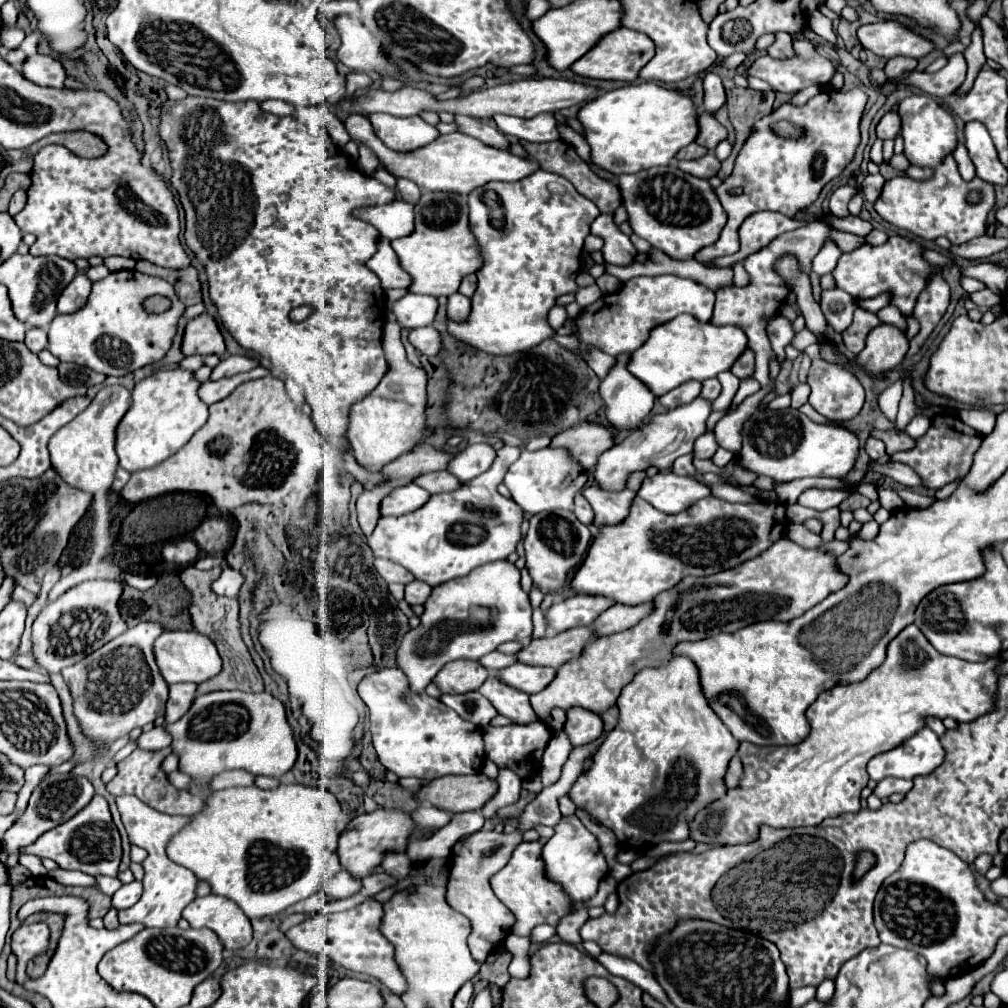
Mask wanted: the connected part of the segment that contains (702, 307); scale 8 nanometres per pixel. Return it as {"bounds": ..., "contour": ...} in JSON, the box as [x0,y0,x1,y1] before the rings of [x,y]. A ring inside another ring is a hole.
{"bounds":[576,275,714,357],"contour":[[[656,275],[656,277],[634,277],[622,285],[618,293],[604,295],[590,307],[582,311],[576,319],[578,337],[584,345],[594,345],[600,351],[616,357],[620,353],[632,353],[648,339],[650,331],[680,313],[690,313],[698,321],[710,321],[714,309],[714,291],[698,285],[692,279],[682,279],[676,275]]]}

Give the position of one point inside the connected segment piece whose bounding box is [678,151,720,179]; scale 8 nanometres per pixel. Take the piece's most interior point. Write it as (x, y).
(705, 167)

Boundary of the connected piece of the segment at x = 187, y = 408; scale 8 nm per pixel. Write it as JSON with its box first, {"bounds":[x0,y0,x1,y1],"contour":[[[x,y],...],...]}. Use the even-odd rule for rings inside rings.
{"bounds":[116,369,208,473],"contour":[[[188,369],[156,371],[136,383],[132,391],[132,405],[116,431],[116,453],[120,457],[120,467],[134,473],[160,465],[192,439],[192,435],[208,419],[208,405],[198,397],[200,385],[202,383],[196,381],[194,371]]]}

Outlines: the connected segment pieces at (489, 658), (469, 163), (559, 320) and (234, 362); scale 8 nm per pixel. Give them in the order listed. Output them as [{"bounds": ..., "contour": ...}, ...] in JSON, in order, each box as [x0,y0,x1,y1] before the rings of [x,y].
[{"bounds":[480,651,518,671],"contour":[[[492,651],[492,653],[488,653],[486,657],[480,659],[480,663],[482,663],[488,671],[500,671],[500,669],[504,669],[504,667],[514,665],[516,661],[518,661],[518,659],[516,659],[514,655],[504,655],[504,653],[500,653],[500,651]]]},{"bounds":[344,114,540,195],"contour":[[[353,114],[344,121],[344,126],[352,137],[352,141],[368,145],[378,155],[380,163],[392,175],[406,177],[406,179],[414,181],[418,187],[428,189],[428,191],[454,191],[454,193],[468,195],[468,193],[472,193],[472,189],[486,185],[488,181],[520,181],[540,169],[536,159],[516,157],[510,151],[490,147],[490,145],[486,145],[474,137],[462,135],[462,133],[440,135],[434,143],[426,145],[424,149],[410,151],[410,153],[396,153],[396,151],[384,147],[384,143],[380,143],[376,139],[367,116]]]},{"bounds":[548,305,568,331],"contour":[[[554,305],[554,307],[550,309],[550,313],[548,313],[548,323],[552,325],[554,331],[558,331],[558,329],[564,325],[566,319],[568,319],[568,315],[566,315],[566,309],[564,309],[564,307]]]},{"bounds":[212,355,260,379],"contour":[[[230,355],[214,367],[212,379],[222,379],[222,377],[232,377],[232,375],[238,375],[238,373],[246,373],[246,371],[258,367],[258,365],[260,365],[258,359],[252,359],[252,357],[246,357],[246,355]]]}]

